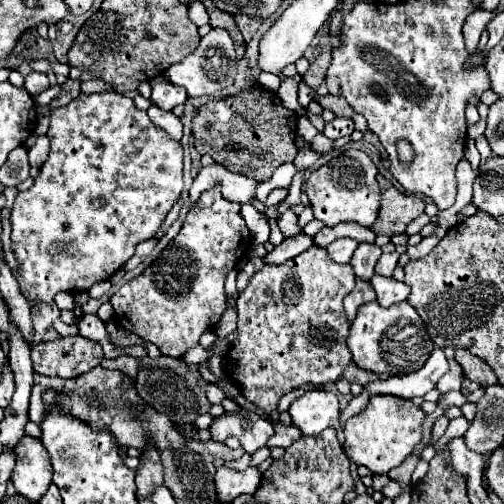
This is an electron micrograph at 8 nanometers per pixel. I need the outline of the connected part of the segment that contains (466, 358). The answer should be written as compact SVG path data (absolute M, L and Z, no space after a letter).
M456 350L454 360L462 366L464 376L470 378L472 382L480 384L482 388L488 388L490 384L496 384L496 382L498 382L494 370L492 370L492 368L490 368L482 358L470 354L468 350Z

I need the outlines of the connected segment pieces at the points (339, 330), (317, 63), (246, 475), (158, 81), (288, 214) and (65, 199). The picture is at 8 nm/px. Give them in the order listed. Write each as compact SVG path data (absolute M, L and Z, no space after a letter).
M316 244L284 264L264 266L252 276L248 288L238 296L238 340L226 354L226 372L248 402L262 408L270 416L276 410L280 398L290 390L296 390L304 384L318 386L336 382L342 376L344 368L352 362L350 350L346 346L350 322L346 320L342 298L352 292L354 284L356 274L352 266L336 264L328 256L326 248Z
M320 52L318 58L310 64L308 72L304 74L304 82L306 82L310 88L318 90L318 86L324 82L326 70L328 70L328 66L330 66L330 60L332 60L330 52Z
M220 466L214 476L216 496L220 498L220 502L232 502L234 496L240 496L244 492L246 494L256 492L256 488L260 486L260 476L262 472L252 466L242 472L232 470L228 466Z
M156 76L154 80L150 80L152 84L152 96L150 102L156 104L162 110L172 110L178 104L186 102L186 92L180 86L174 86L170 82L164 82L162 76Z
M288 208L288 210L276 220L280 232L282 232L286 238L288 238L288 236L298 236L298 234L302 232L300 226L296 224L296 220L298 220L298 216L296 216L296 212L294 212L292 208Z
M96 92L96 94L80 94L78 98L74 98L68 106L58 108L52 112L50 116L50 128L48 128L48 138L50 138L50 154L46 158L46 162L40 166L40 174L34 180L34 186L26 192L18 192L14 206L12 206L12 216L10 216L10 224L12 224L12 252L18 260L18 268L20 268L20 284L22 284L22 292L28 300L28 304L40 306L46 302L54 302L56 292L84 292L88 290L92 284L102 282L106 278L110 278L136 250L138 242L144 242L148 238L152 238L156 234L156 230L162 226L166 214L172 210L176 198L182 192L182 146L180 142L172 140L162 128L154 126L152 120L148 118L146 112L138 110L132 102L132 98L118 94L118 92Z

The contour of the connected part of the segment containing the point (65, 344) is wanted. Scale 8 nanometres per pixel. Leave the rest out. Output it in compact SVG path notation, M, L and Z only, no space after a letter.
M68 336L54 342L40 342L32 346L34 372L58 378L76 378L102 362L100 344L82 338Z

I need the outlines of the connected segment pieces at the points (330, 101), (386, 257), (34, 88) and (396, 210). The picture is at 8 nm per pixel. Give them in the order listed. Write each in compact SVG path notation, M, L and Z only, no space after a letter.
M326 94L322 98L322 108L330 108L336 116L346 116L346 118L352 118L354 116L354 108L340 96L332 96L332 94Z
M398 252L382 254L382 256L380 256L380 260L378 260L378 264L376 264L376 274L380 274L380 276L392 276L392 270L396 268L398 258L400 258L400 254L398 254Z
M30 72L26 76L26 90L32 96L38 94L38 92L42 92L42 90L46 90L48 86L50 86L50 82L48 82L48 76L44 72Z
M378 174L376 178L382 196L380 196L380 212L376 224L372 224L372 230L384 236L402 234L406 226L424 212L424 202L418 196L408 196L398 192L394 184L386 180L382 174Z

